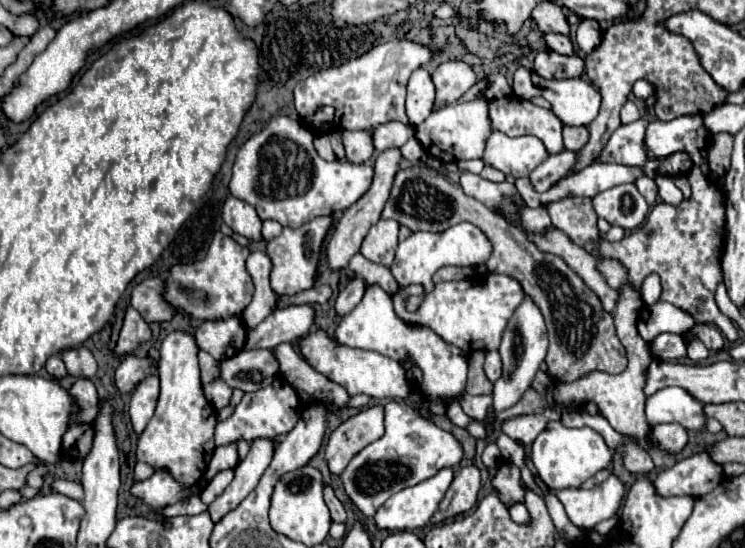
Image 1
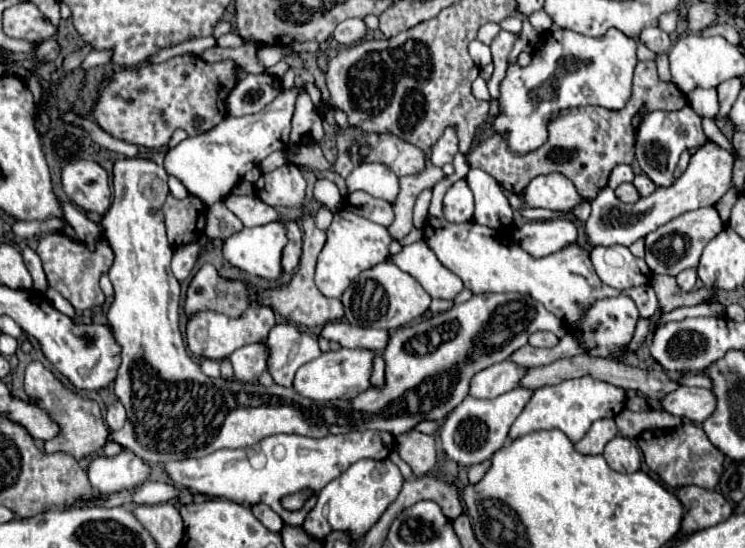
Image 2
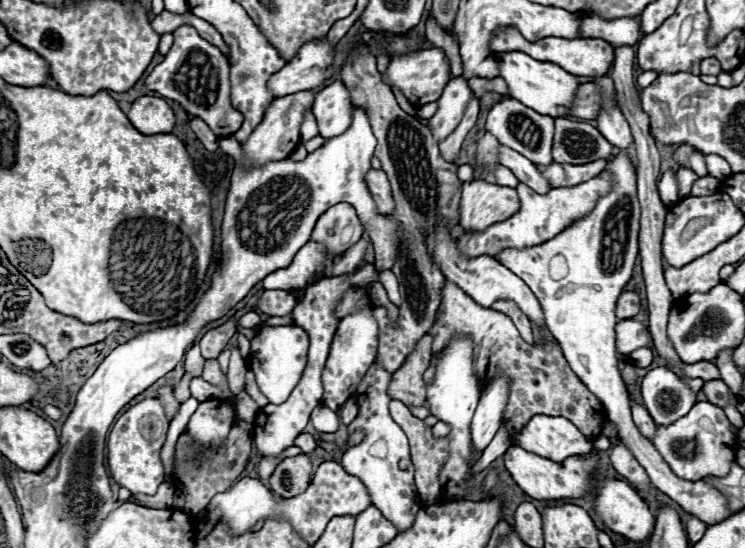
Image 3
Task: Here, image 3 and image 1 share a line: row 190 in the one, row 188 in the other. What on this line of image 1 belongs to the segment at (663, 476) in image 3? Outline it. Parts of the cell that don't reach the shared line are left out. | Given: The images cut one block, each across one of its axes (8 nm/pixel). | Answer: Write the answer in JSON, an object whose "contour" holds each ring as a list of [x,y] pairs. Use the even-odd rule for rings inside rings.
{"contour":[[[620,184],[596,194],[592,206],[598,218],[626,230],[638,228],[648,214],[648,204],[634,184]]]}

